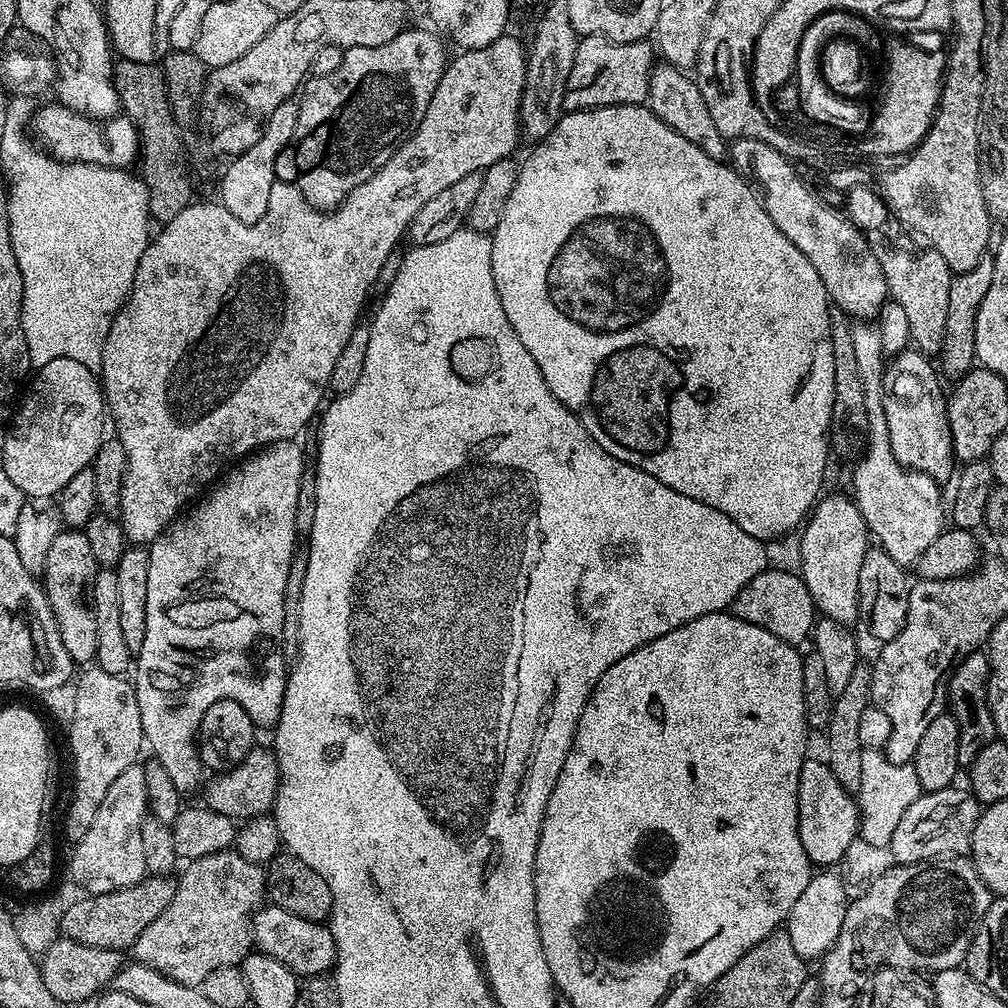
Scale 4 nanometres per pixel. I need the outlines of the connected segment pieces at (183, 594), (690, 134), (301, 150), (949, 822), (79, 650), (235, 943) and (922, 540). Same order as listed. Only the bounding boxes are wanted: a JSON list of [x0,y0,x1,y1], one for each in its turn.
[[134,439,304,794],[646,62,729,160],[291,27,446,212],[887,786,982,864],[42,530,98,666],[134,850,266,988],[852,388,946,567]]

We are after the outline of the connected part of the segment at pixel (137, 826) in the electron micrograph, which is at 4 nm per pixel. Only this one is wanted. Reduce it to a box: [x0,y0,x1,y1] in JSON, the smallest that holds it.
[70,762,149,896]

